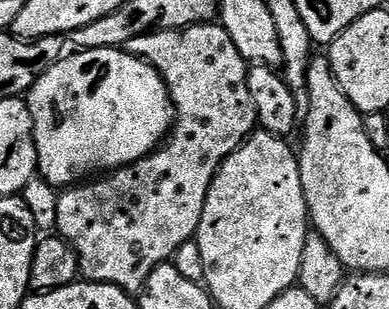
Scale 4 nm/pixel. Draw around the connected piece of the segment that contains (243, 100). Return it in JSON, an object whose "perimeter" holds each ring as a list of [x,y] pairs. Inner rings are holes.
{"perimeter":[[[221,23],[149,32],[140,38],[132,38],[132,42],[125,44],[124,48],[131,56],[150,64],[162,76],[176,113],[176,123],[150,155],[123,164],[111,164],[99,171],[102,172],[99,176],[83,184],[70,185],[66,182],[55,187],[52,228],[55,233],[77,244],[80,272],[87,281],[117,284],[130,290],[148,266],[165,261],[187,239],[216,162],[220,162],[220,158],[228,158],[246,143],[251,132],[255,131],[256,117],[252,94],[248,94],[246,59],[240,50],[236,50],[228,30],[224,30]]]}

